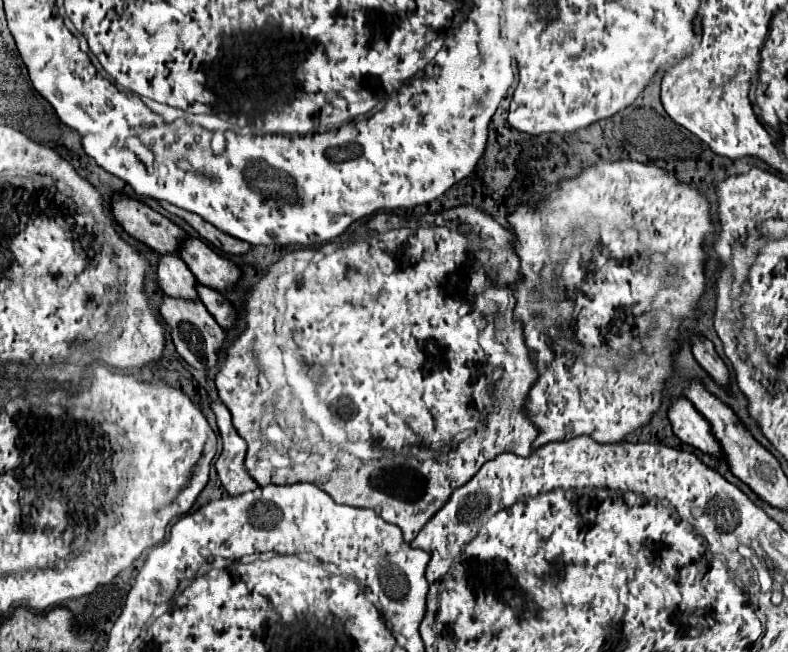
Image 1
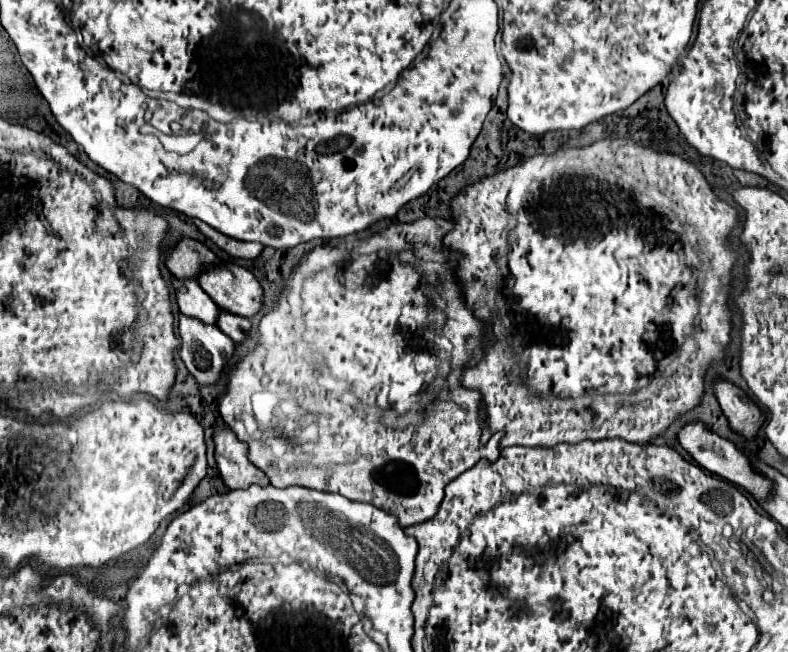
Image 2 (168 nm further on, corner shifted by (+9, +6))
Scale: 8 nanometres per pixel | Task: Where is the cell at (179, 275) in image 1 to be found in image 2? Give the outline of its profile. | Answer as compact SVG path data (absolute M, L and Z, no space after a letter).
M173 280L173 286L183 316L197 318L203 324L217 324L217 312L221 312L221 308L203 292L195 280Z

